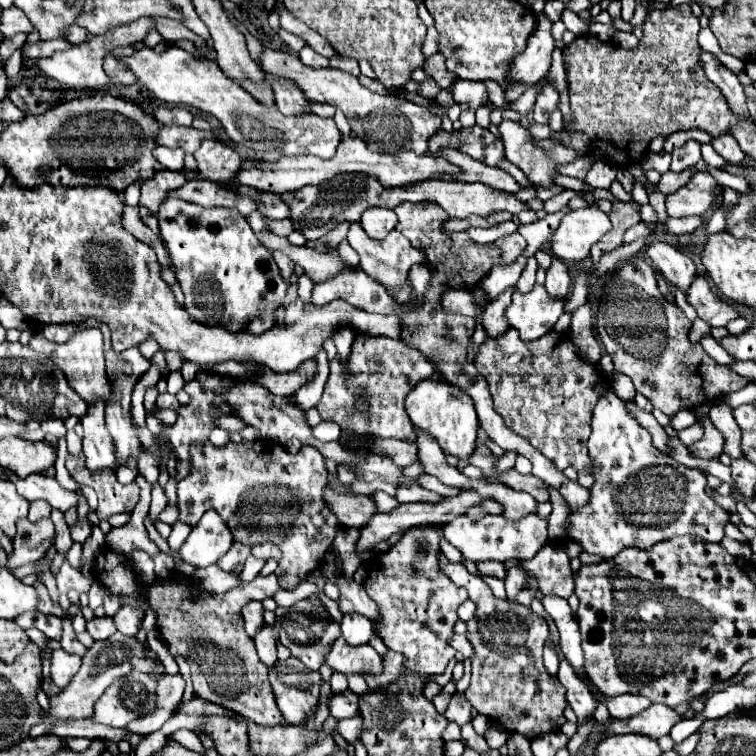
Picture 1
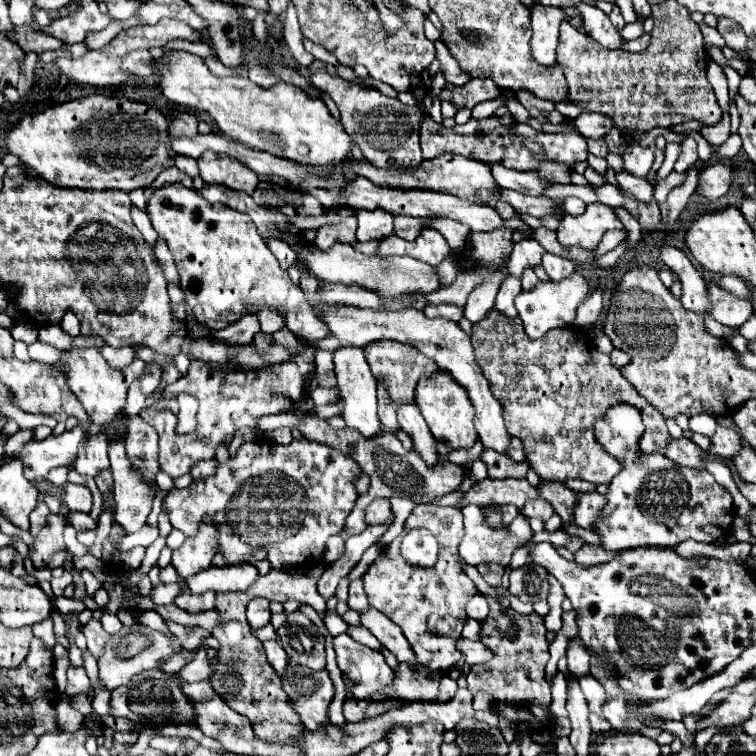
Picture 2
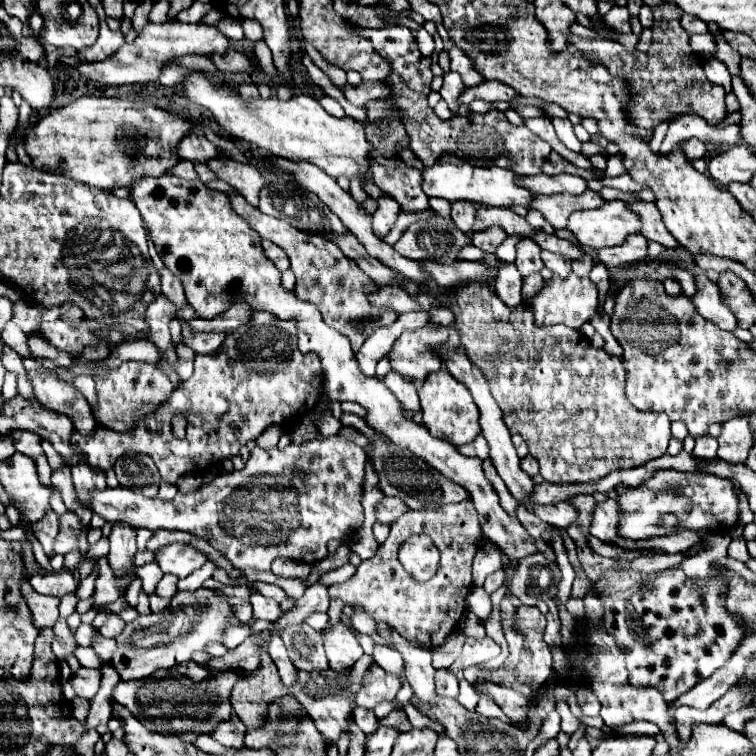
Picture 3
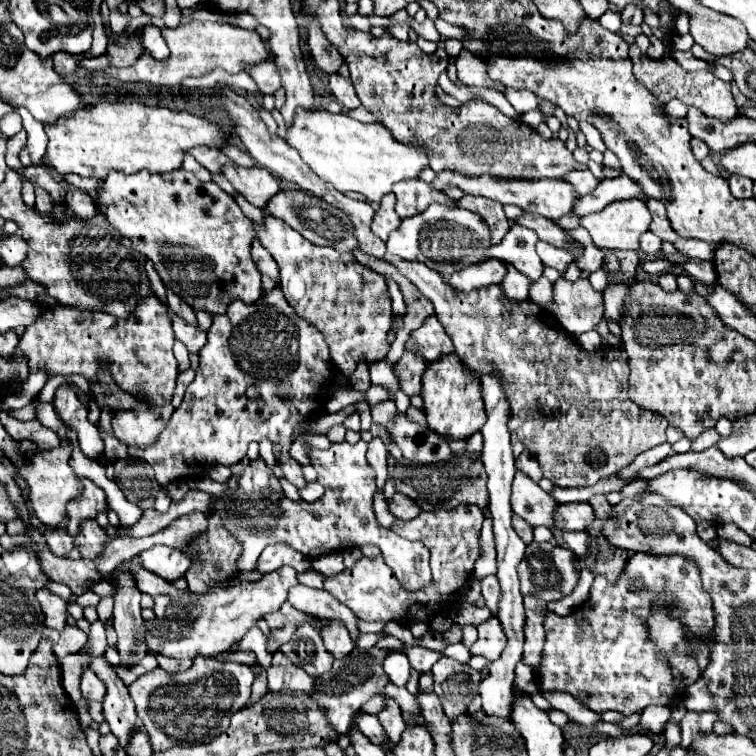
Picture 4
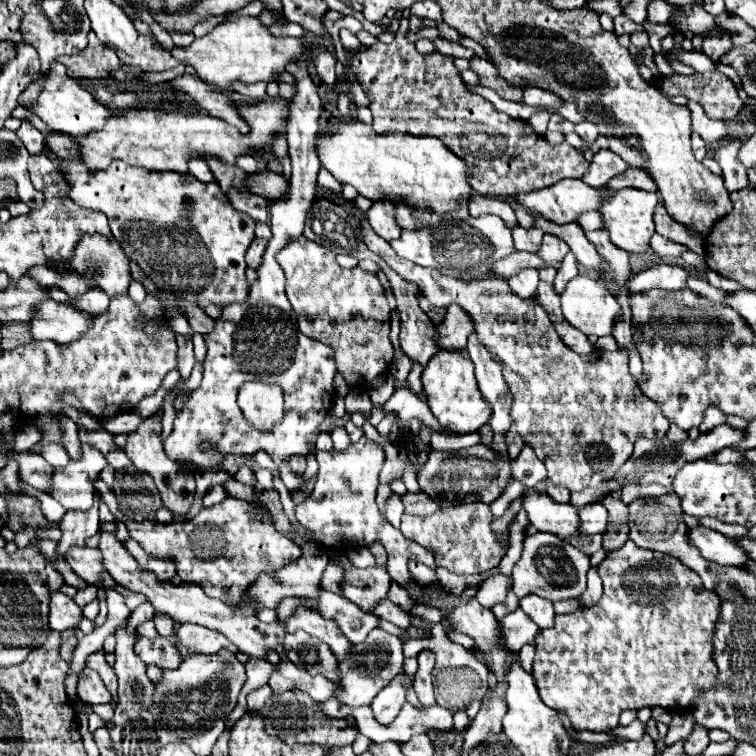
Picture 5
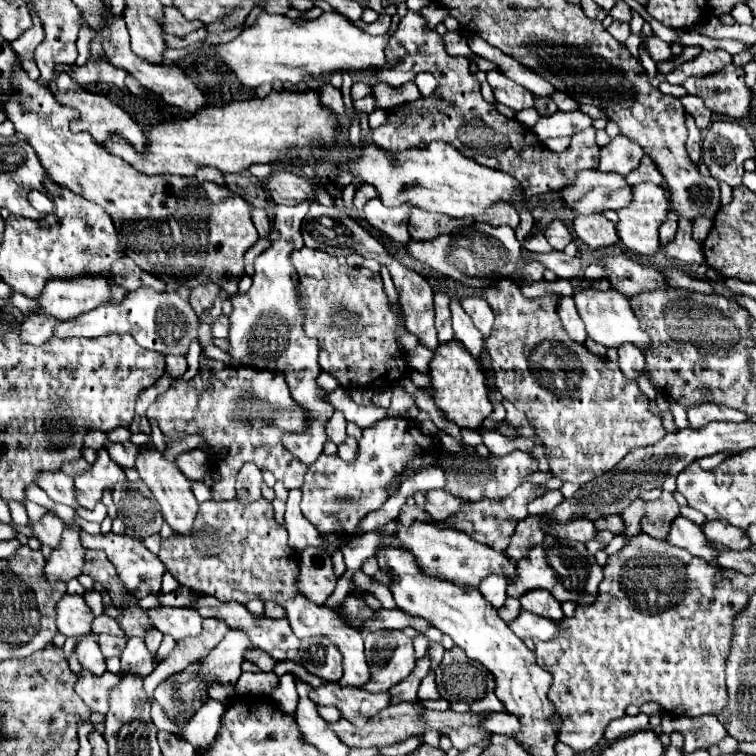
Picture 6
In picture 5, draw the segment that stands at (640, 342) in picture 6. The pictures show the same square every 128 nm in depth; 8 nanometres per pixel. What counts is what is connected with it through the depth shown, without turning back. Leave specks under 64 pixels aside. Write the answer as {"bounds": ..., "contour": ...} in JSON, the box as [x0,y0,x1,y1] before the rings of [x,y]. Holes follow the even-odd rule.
{"bounds":[560,276,622,336],"contour":[[[576,276],[574,280],[570,280],[566,284],[564,292],[560,294],[560,302],[562,302],[564,318],[572,326],[582,330],[586,336],[590,336],[590,334],[594,334],[594,336],[610,336],[614,332],[614,318],[622,310],[616,296],[612,296],[604,288],[604,284],[600,280],[592,280],[588,276]]]}

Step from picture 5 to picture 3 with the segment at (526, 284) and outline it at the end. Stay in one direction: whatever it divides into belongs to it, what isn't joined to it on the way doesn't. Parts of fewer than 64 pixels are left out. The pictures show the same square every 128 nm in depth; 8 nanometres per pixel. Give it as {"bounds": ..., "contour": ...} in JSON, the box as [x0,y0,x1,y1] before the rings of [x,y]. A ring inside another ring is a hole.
{"bounds":[482,254,522,308],"contour":[[[488,254],[482,262],[494,264],[498,268],[498,278],[496,278],[494,290],[504,300],[504,304],[508,304],[510,308],[520,304],[522,302],[522,276],[516,270],[516,266],[510,262],[498,260],[494,254]]]}

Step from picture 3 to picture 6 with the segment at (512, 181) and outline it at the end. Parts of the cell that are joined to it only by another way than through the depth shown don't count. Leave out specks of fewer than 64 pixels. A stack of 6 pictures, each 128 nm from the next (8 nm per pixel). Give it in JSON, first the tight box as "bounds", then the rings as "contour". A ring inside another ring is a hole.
{"bounds":[562,168,632,214],"contour":[[[592,168],[592,170],[578,172],[574,182],[568,184],[566,188],[562,188],[562,198],[566,200],[566,204],[570,204],[580,214],[602,212],[602,210],[620,210],[620,208],[626,208],[628,204],[632,204],[632,188],[628,186],[626,178],[620,176],[618,172],[600,172],[600,170]]]}

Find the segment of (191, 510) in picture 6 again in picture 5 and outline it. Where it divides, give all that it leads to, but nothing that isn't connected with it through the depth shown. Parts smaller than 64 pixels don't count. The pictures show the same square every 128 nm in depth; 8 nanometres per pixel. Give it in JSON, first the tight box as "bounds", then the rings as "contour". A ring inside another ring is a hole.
{"bounds":[124,416,196,516],"contour":[[[156,416],[146,418],[138,426],[138,430],[128,436],[124,452],[126,452],[126,456],[132,460],[132,464],[138,470],[142,470],[142,472],[146,472],[146,474],[152,476],[152,480],[154,480],[154,484],[156,484],[156,488],[160,492],[164,508],[168,508],[176,516],[186,516],[186,512],[194,504],[194,488],[196,488],[194,476],[190,472],[186,472],[178,462],[174,462],[174,460],[168,458],[168,454],[164,452],[162,440],[160,440],[160,430],[162,430],[162,426],[160,426],[160,420]]]}

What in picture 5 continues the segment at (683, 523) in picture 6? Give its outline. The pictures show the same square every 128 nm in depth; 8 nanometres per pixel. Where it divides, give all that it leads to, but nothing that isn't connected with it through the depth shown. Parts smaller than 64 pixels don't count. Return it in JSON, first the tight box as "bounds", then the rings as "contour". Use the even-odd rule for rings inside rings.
{"bounds":[686,526,748,566],"contour":[[[704,526],[688,528],[686,538],[710,562],[728,564],[728,566],[744,566],[748,562],[748,556],[740,546],[736,546],[724,534],[714,532],[710,528]]]}

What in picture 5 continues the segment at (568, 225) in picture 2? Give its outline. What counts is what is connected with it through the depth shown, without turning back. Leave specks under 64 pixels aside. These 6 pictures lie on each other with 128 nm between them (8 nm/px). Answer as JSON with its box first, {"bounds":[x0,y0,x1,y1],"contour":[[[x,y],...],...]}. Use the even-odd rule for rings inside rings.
{"bounds":[600,188,660,254],"contour":[[[622,188],[616,190],[616,196],[600,208],[600,214],[604,216],[604,228],[610,232],[610,240],[618,246],[624,248],[630,254],[644,254],[650,250],[650,238],[656,232],[654,230],[654,208],[658,206],[660,198],[656,192],[644,192],[638,188]]]}

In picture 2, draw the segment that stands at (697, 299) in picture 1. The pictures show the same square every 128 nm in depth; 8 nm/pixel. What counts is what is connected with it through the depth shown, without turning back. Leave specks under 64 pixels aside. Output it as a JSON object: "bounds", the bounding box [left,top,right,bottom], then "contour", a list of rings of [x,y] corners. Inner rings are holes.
{"bounds":[708,283,752,328],"contour":[[[709,283],[708,290],[711,297],[711,305],[708,315],[720,324],[740,328],[750,316],[752,316],[752,304],[746,298],[740,298],[725,289]]]}

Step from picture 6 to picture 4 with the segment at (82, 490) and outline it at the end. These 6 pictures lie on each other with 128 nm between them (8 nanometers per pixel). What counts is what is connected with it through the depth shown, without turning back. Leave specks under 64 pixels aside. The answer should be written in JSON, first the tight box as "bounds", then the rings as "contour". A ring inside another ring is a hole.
{"bounds":[18,446,84,524],"contour":[[[60,446],[56,450],[48,450],[44,454],[34,454],[34,452],[26,452],[28,460],[32,462],[32,466],[28,470],[18,470],[22,474],[22,478],[28,482],[30,486],[30,500],[34,504],[34,510],[38,514],[38,518],[44,524],[60,524],[66,518],[66,506],[70,500],[76,500],[84,486],[82,486],[82,478],[74,472],[74,468],[68,464],[70,460],[70,452],[72,446]]]}

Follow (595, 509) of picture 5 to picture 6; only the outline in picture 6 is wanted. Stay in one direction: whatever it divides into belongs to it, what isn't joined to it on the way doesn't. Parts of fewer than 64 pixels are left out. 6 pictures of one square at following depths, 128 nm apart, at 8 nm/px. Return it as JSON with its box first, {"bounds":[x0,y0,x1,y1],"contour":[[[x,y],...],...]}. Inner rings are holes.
{"bounds":[596,514,626,534],"contour":[[[616,514],[616,516],[602,516],[596,520],[596,528],[598,530],[610,530],[614,534],[622,534],[626,530],[626,524],[624,520]]]}

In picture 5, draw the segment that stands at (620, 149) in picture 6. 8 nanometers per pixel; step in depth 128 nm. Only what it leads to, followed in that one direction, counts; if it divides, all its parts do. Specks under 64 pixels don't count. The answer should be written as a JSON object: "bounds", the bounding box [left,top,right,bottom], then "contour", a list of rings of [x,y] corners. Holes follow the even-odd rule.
{"bounds":[582,150,628,186],"contour":[[[600,150],[598,154],[594,154],[590,170],[586,172],[586,176],[582,178],[586,184],[592,186],[600,186],[600,184],[608,184],[614,176],[618,176],[620,172],[626,172],[628,164],[616,156],[612,150]]]}

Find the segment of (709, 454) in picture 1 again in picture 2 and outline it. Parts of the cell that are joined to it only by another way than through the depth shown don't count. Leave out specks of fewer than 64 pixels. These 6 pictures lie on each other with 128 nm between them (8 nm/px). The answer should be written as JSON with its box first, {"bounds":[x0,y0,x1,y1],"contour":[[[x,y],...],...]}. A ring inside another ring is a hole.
{"bounds":[710,426,744,458],"contour":[[[718,426],[716,434],[712,436],[712,446],[710,446],[712,454],[724,456],[724,458],[734,458],[742,448],[744,448],[744,444],[742,444],[742,438],[738,436],[736,428]]]}

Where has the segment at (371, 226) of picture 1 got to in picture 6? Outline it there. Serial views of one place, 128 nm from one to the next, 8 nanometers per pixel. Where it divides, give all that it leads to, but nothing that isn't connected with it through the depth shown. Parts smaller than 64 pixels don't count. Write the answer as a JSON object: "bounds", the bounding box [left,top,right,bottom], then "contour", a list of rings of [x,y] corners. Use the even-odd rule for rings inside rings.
{"bounds":[364,198,410,244],"contour":[[[372,198],[364,206],[364,216],[370,222],[370,226],[376,228],[380,234],[384,234],[400,244],[410,240],[408,214],[410,214],[410,204],[386,208],[380,198]]]}

